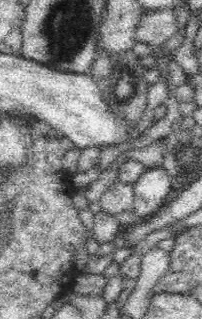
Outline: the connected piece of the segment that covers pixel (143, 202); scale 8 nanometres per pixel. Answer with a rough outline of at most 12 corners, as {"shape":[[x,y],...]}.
{"shape":[[148,168],[133,184],[132,211],[139,220],[164,207],[171,178]]}

